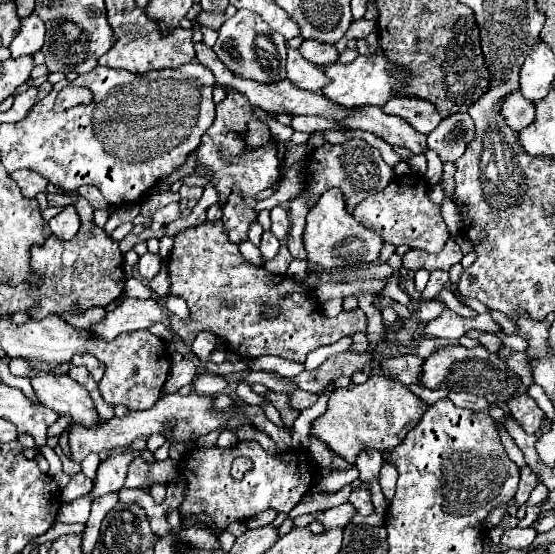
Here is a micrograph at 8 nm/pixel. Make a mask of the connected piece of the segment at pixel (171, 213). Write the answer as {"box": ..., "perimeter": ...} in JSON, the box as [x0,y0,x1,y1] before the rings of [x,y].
{"box":[152,202,180,224],"perimeter":[[[172,202],[172,204],[164,206],[164,208],[160,208],[158,212],[154,212],[152,220],[154,220],[154,222],[160,222],[160,224],[166,224],[166,222],[176,220],[178,216],[180,216],[180,204],[178,204],[178,202]]]}

